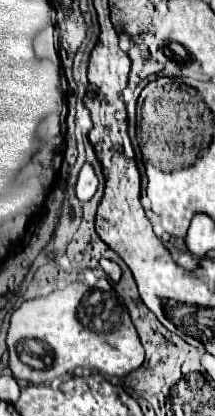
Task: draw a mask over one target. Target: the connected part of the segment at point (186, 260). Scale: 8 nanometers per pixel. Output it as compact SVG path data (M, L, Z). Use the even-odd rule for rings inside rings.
M179 253L179 257L177 257L177 263L183 267L183 269L187 269L187 271L195 271L197 267L199 267L199 259L195 257L195 255L191 255L191 253Z

